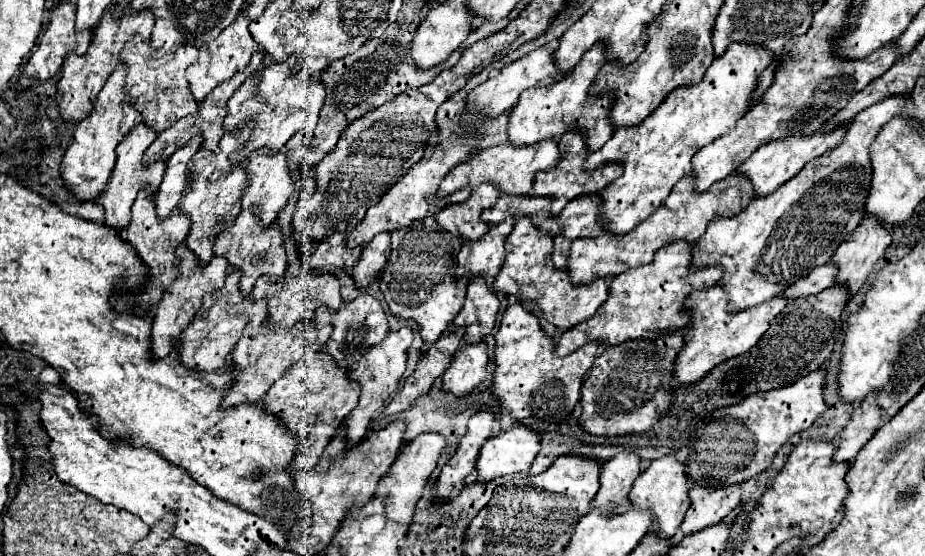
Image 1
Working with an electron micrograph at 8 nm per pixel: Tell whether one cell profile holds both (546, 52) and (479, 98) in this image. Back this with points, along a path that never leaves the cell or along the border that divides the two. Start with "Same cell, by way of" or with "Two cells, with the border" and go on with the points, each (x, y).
Same cell, by way of (519, 67), (494, 93)

